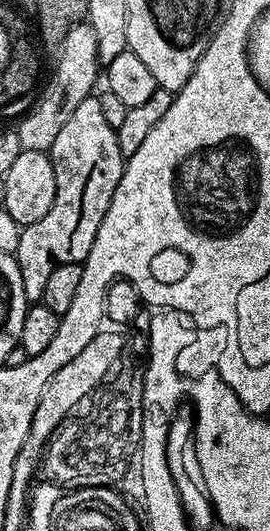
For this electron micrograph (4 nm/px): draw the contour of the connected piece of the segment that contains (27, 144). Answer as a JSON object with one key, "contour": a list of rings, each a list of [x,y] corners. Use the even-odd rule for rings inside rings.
{"contour":[[[81,23],[72,27],[63,39],[58,57],[58,66],[50,77],[46,86],[41,86],[37,94],[38,102],[26,113],[26,118],[16,125],[18,138],[23,149],[28,151],[40,151],[45,153],[56,143],[56,134],[60,127],[64,127],[66,120],[76,111],[79,103],[84,103],[86,97],[95,92],[94,84],[100,81],[100,62],[98,48],[96,47],[96,35],[90,24]]]}

